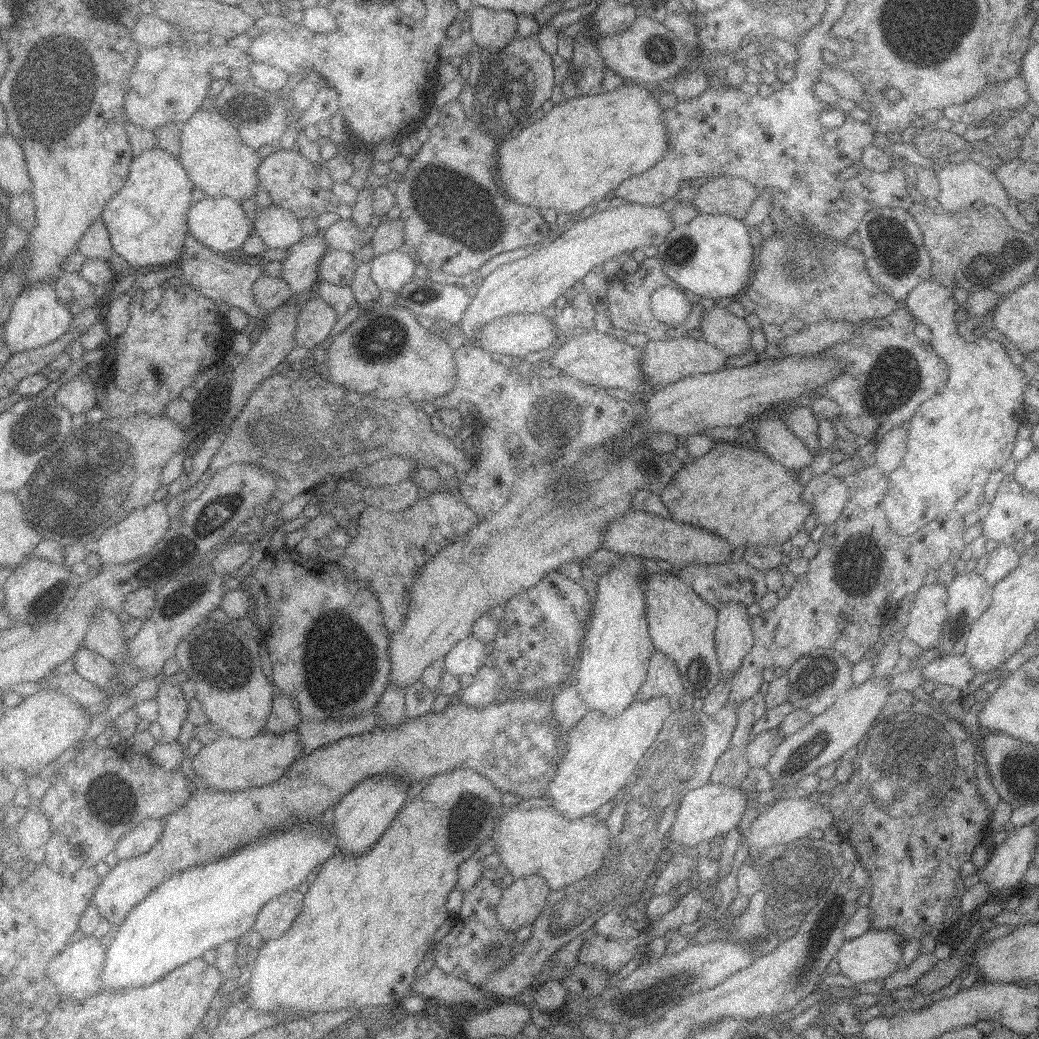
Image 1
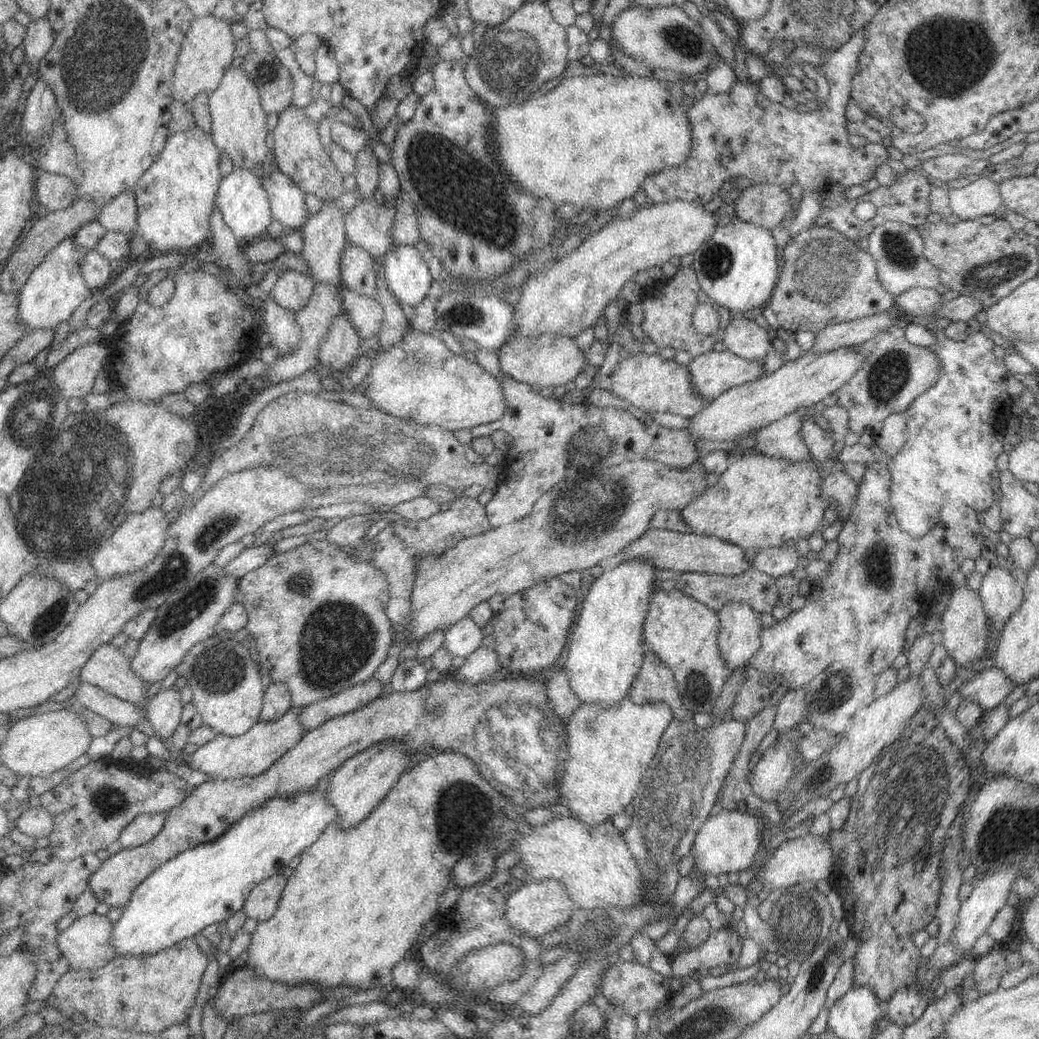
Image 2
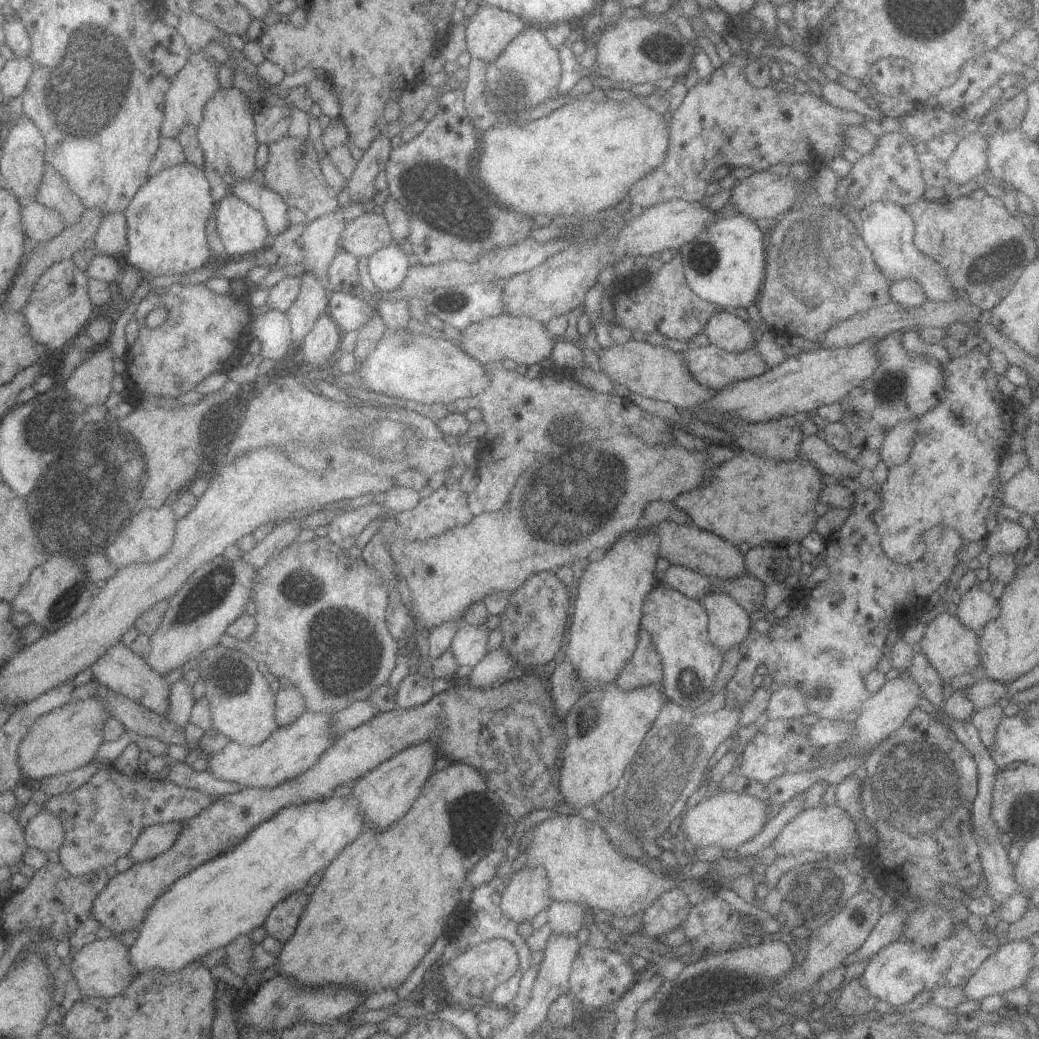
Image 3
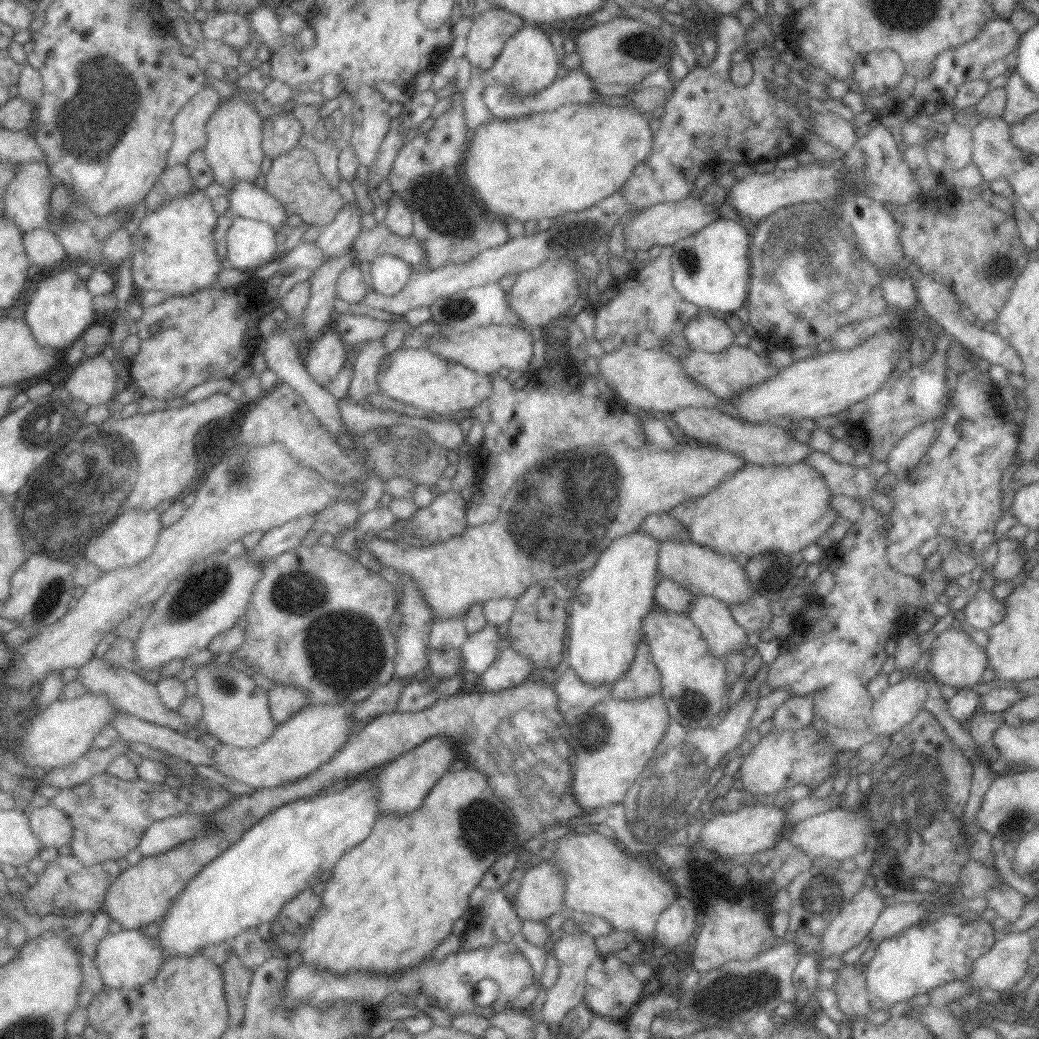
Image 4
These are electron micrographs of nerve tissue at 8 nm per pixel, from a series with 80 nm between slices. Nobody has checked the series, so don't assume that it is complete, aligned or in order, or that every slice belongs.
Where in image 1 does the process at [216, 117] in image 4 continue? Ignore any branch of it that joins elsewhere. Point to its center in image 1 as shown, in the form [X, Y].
[222, 164]

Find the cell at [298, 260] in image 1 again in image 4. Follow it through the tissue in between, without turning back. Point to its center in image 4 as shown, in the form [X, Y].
[334, 240]

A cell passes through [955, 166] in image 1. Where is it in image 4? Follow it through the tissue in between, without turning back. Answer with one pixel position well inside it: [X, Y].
[959, 139]

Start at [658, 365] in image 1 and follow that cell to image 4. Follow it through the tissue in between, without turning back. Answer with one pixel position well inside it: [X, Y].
[726, 374]

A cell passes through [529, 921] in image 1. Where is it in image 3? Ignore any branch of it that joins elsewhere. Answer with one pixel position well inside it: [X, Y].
[528, 892]

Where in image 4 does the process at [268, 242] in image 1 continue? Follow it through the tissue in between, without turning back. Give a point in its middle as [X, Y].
[249, 201]

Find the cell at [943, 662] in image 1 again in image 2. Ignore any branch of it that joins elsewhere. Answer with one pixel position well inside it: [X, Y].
[991, 688]

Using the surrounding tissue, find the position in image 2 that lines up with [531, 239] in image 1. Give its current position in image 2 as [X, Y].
[558, 239]

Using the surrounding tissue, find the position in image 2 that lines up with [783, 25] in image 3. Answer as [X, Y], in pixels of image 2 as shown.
[801, 51]

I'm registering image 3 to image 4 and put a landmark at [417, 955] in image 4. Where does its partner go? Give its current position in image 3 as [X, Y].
[412, 953]

